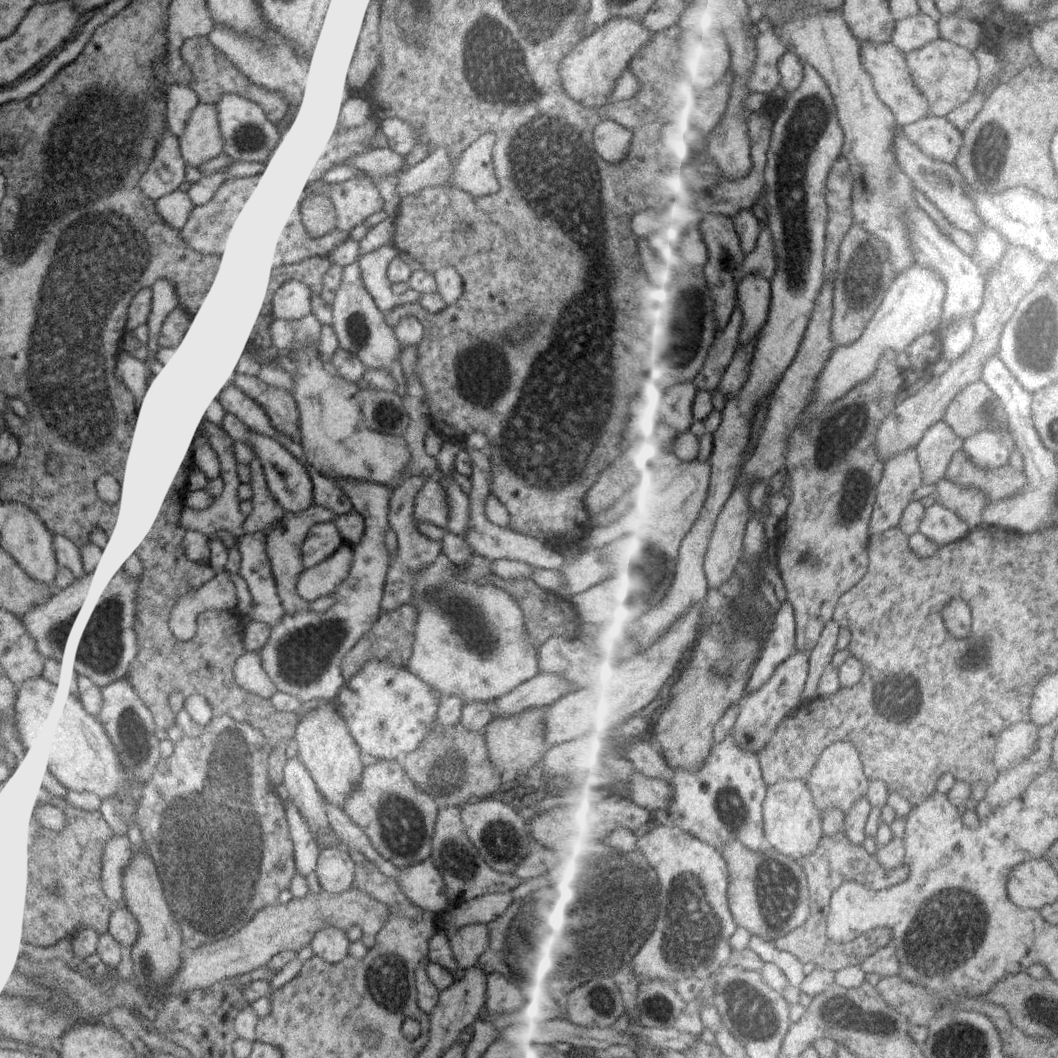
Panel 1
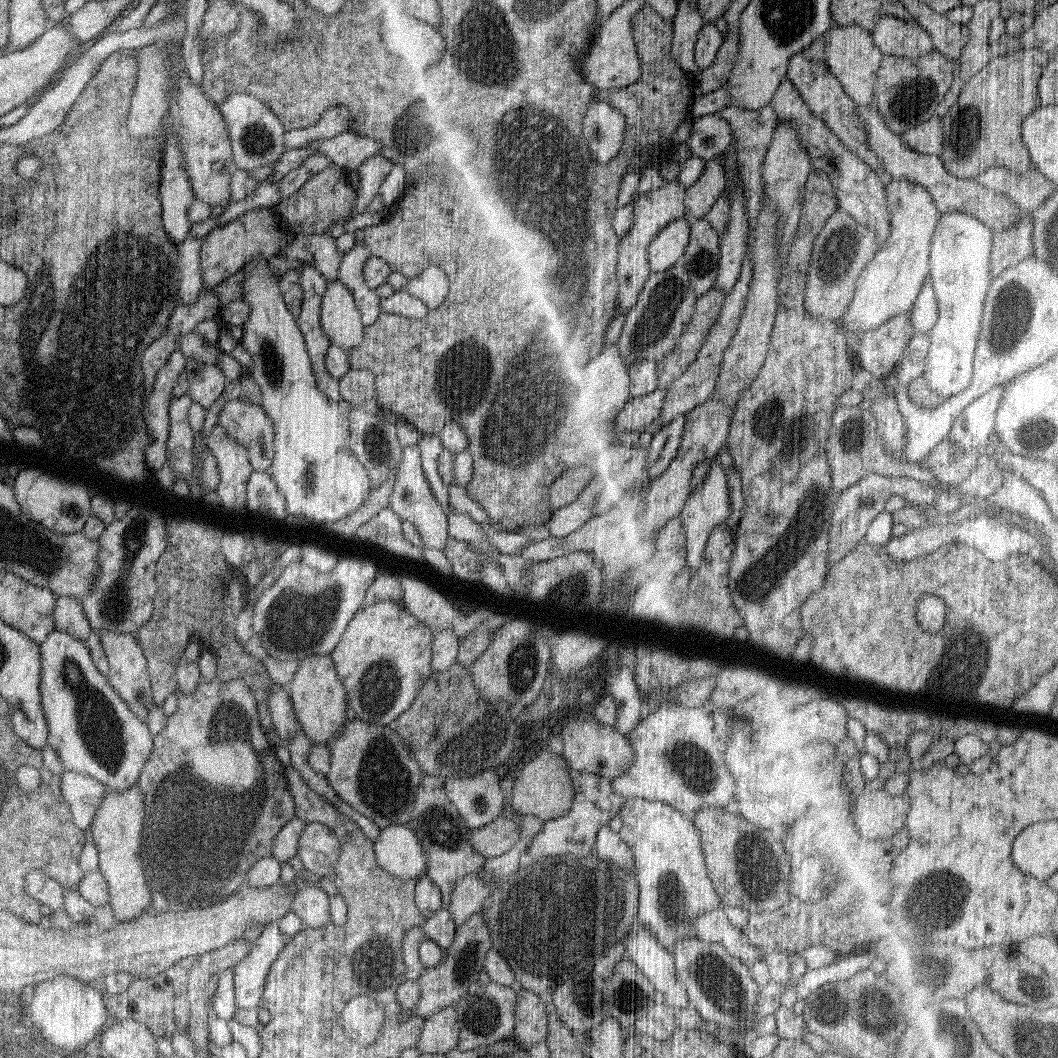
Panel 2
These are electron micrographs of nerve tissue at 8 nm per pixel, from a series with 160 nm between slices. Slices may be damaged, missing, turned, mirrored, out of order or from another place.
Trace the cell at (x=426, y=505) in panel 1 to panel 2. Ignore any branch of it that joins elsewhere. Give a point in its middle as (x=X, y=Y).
(x=411, y=498)

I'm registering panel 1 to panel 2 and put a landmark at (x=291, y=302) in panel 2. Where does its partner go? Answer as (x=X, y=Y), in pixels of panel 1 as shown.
(x=309, y=295)

